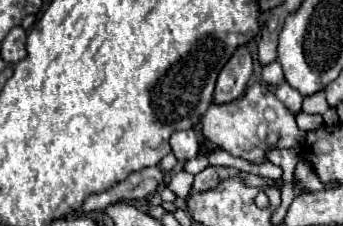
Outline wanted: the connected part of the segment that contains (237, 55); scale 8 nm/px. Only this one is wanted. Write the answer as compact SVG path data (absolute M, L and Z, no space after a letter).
M240 46L218 74L214 100L218 104L224 104L224 102L232 102L232 100L240 98L246 90L250 76L252 76L250 52L246 46Z

